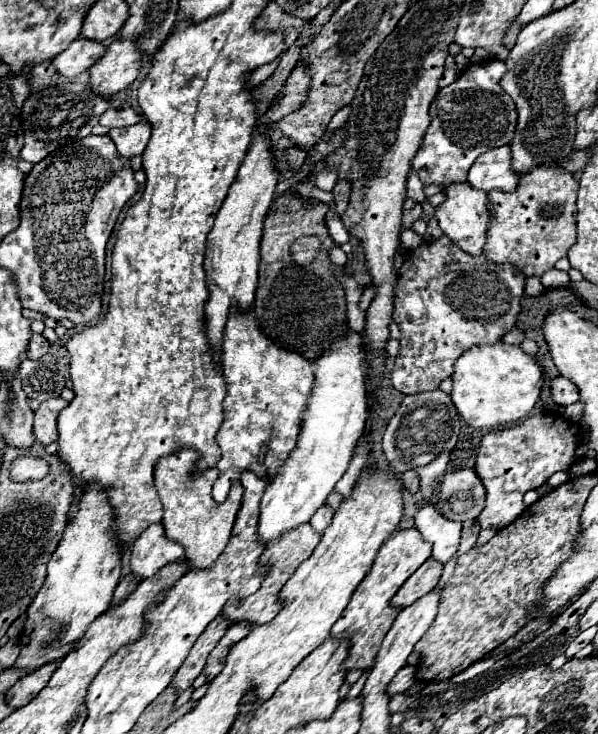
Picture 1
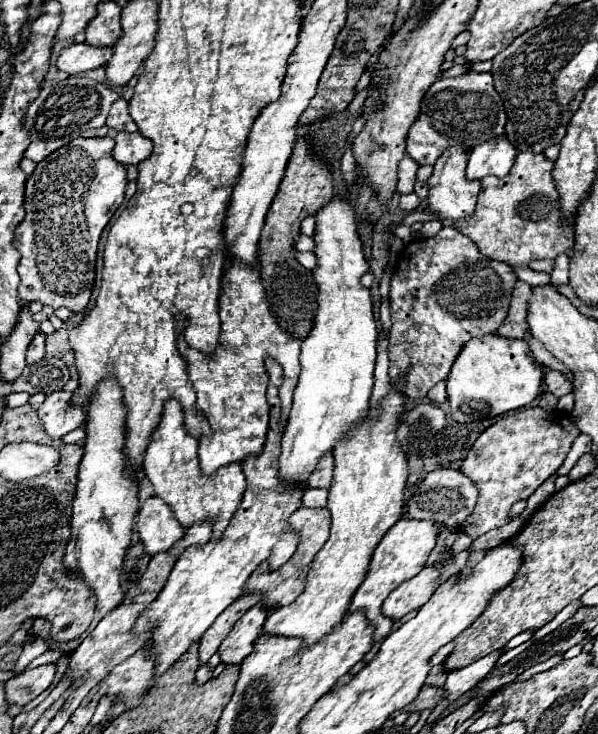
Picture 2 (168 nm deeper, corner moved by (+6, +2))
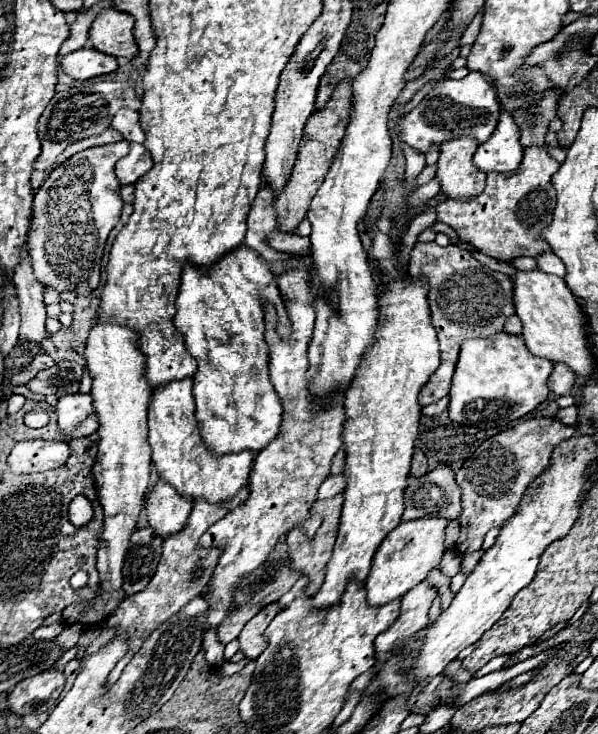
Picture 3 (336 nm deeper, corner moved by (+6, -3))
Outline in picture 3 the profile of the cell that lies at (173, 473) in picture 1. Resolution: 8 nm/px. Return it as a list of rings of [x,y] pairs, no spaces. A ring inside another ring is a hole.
[[[187,377],[181,381],[171,381],[169,385],[159,385],[153,391],[149,403],[149,445],[153,451],[153,465],[157,467],[159,475],[183,495],[189,495],[193,499],[205,497],[209,503],[229,501],[247,483],[253,465],[253,453],[241,451],[213,455],[205,447],[195,417],[191,387],[193,379]]]

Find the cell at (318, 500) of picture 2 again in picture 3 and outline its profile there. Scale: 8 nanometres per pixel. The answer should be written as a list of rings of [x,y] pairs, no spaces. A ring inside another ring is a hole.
[[[331,475],[323,481],[319,493],[317,493],[317,499],[329,499],[337,493],[341,493],[345,489],[345,475]]]

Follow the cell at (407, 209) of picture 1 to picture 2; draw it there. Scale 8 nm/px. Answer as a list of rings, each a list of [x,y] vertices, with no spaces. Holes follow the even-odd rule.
[[[413,192],[413,194],[407,194],[407,196],[401,196],[399,198],[399,208],[401,210],[405,210],[405,212],[413,212],[417,206],[419,206],[419,198],[417,198],[417,194]]]

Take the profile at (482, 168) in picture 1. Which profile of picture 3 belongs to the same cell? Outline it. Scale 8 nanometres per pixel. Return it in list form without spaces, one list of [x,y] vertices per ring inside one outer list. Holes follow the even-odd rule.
[[[502,109],[493,137],[479,145],[473,161],[483,173],[511,173],[519,167],[521,159],[523,147],[519,143],[519,127],[515,125],[513,117]]]

